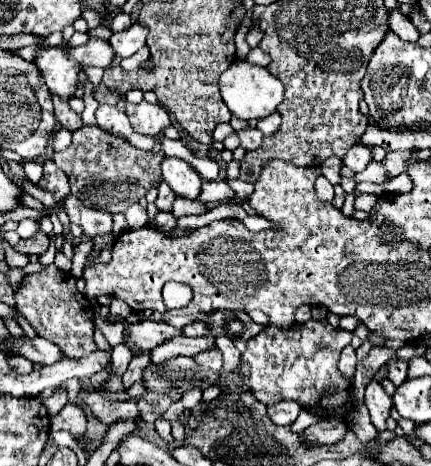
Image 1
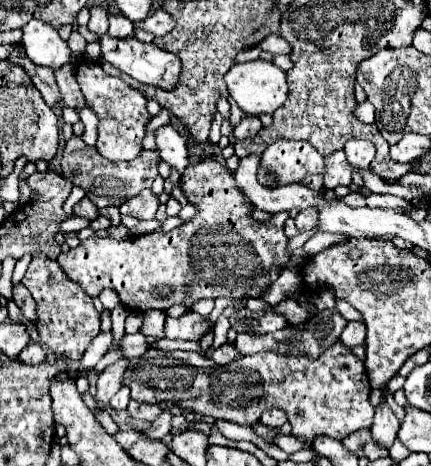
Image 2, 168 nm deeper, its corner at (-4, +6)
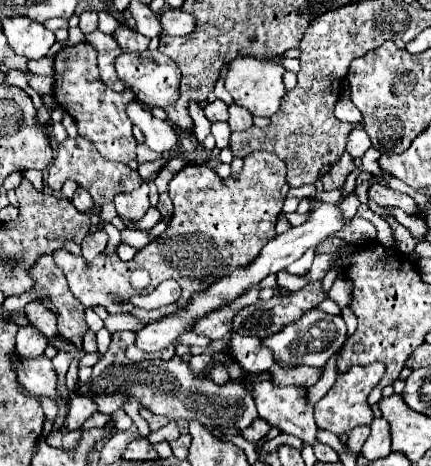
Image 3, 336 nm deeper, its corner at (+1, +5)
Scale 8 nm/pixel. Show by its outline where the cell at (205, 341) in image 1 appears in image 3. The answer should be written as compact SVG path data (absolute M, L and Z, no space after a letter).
M310 309L298 323L290 323L276 335L264 337L262 345L268 347L274 355L274 363L278 365L310 365L310 367L324 367L324 363L342 349L346 341L346 323L340 315L328 315L318 309Z

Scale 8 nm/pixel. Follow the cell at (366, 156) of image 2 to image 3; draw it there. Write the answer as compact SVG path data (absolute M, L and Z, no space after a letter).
M356 129L350 133L350 139L346 143L346 153L350 157L362 157L370 149L370 137L366 135L364 129Z

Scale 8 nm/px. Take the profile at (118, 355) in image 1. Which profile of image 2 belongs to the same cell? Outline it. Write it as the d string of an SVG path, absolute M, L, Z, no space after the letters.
M127 358L115 362L113 366L109 366L107 370L103 370L99 374L99 378L97 378L97 394L95 394L97 410L105 410L109 406L109 400L121 388L121 378L123 378L125 370L127 370Z

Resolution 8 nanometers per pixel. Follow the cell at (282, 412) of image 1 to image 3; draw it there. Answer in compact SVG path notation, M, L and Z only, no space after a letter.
M258 417L258 419L248 427L248 429L242 431L242 437L246 437L246 439L252 441L252 443L256 443L258 439L262 439L262 437L270 431L270 427L272 427L270 423L266 423L266 421L262 421L262 419Z

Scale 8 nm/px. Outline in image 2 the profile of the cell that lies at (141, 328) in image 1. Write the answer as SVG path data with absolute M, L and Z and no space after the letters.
M183 314L181 318L167 318L165 338L169 340L199 340L207 332L213 332L211 322L201 314Z

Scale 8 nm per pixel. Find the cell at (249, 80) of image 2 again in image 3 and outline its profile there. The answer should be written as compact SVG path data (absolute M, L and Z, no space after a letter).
M238 57L230 63L230 71L226 75L226 91L234 97L236 105L242 105L252 115L272 117L280 109L280 103L286 95L284 81L282 81L284 71L286 69L280 63L272 63L266 59L254 59L254 57Z

